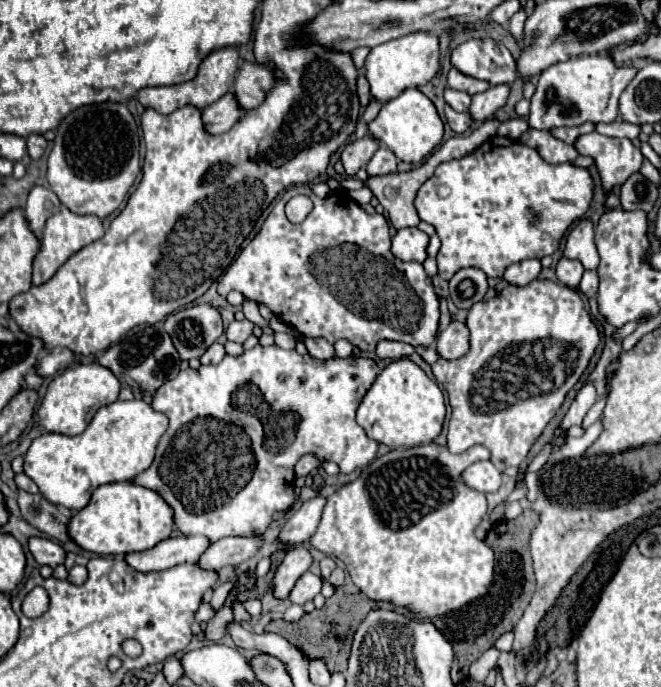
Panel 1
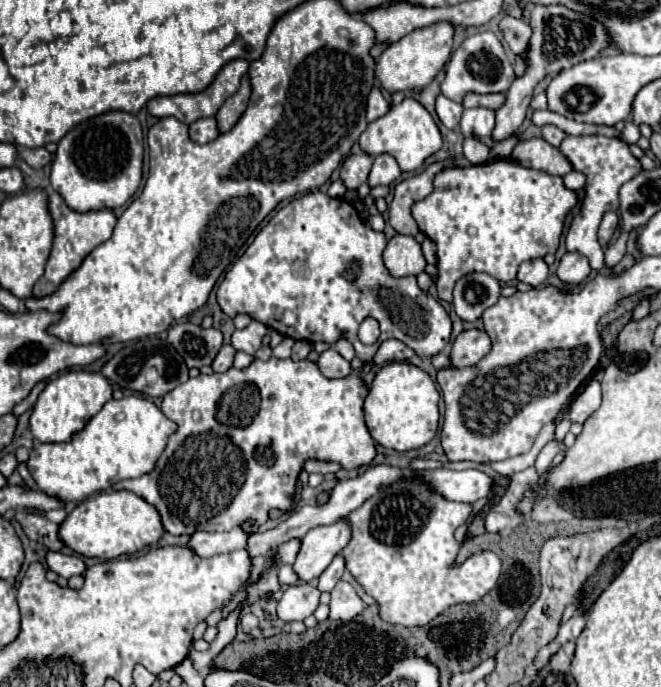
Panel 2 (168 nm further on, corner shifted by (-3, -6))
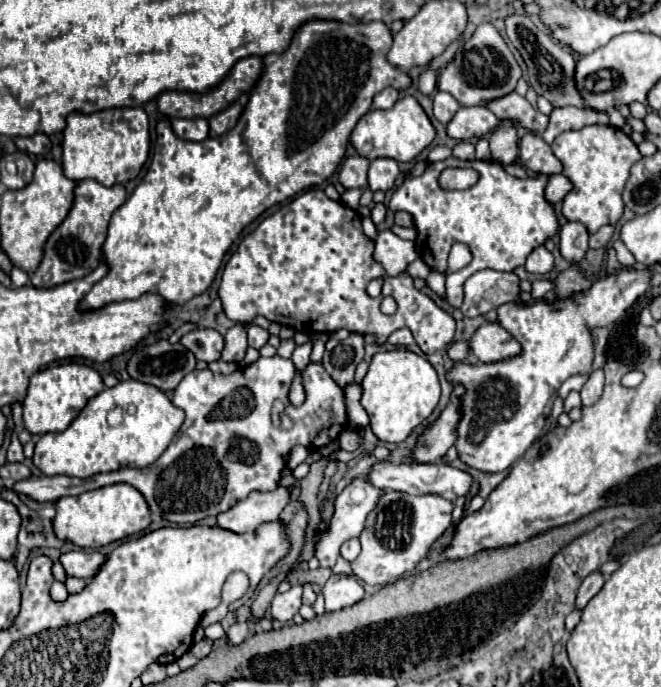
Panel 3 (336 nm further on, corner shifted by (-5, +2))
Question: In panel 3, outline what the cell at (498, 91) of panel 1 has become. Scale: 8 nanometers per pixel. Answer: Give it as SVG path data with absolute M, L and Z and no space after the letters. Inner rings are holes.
M484 105L460 107L452 121L448 123L448 135L456 141L470 141L474 137L482 137L494 131L498 125L498 117L488 111Z

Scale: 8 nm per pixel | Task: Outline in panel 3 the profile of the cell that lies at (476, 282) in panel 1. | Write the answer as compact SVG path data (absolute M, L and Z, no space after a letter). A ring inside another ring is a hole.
M494 269L476 271L464 283L464 303L460 309L466 317L484 315L502 303L514 301L520 293L518 283L520 279L514 273L502 273Z

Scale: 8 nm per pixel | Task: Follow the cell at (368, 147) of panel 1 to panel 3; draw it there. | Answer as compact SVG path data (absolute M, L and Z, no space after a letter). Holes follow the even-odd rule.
M350 155L344 159L342 169L340 169L340 183L346 189L352 187L366 187L366 173L368 173L368 165L370 161L366 157L360 155Z

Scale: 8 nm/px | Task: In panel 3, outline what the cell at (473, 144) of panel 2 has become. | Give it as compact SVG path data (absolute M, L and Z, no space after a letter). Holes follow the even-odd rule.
M460 141L460 143L456 143L456 147L452 149L452 155L454 157L458 157L458 159L468 159L468 161L472 161L474 159L474 145L470 143L470 141Z

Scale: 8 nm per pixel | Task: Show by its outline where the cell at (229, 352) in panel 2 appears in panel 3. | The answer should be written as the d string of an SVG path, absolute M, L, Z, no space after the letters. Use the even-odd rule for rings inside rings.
M236 323L234 327L228 329L226 337L224 337L226 345L222 351L222 361L234 361L240 363L244 359L244 353L248 349L248 341L246 341L246 325Z

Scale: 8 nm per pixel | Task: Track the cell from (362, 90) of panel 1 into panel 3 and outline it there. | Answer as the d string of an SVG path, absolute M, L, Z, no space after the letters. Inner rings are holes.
M386 87L386 89L382 89L380 93L374 95L372 107L374 109L390 109L396 101L398 101L398 91L392 89L392 87Z

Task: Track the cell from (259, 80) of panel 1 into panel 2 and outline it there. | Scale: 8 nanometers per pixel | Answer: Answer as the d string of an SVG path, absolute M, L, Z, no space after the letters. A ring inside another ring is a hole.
M248 75L242 79L240 89L226 99L226 103L220 107L218 115L216 115L216 123L220 133L226 133L228 129L232 129L236 125L236 121L240 119L240 115L246 111L248 99L250 99L250 83L248 83Z

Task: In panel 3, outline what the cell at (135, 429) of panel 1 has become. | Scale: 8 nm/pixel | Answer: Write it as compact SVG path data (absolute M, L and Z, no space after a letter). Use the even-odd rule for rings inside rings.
M132 379L120 381L116 387L104 389L102 393L92 397L66 431L56 435L46 433L38 437L32 463L44 475L68 475L78 479L88 479L98 473L118 471L122 467L142 469L152 465L164 453L164 449L180 429L182 421L184 421L184 411L174 407L172 401L160 389ZM130 405L134 405L136 411L130 413L128 411ZM112 407L122 407L124 411ZM106 413L108 413L108 423L118 427L110 427L106 423Z

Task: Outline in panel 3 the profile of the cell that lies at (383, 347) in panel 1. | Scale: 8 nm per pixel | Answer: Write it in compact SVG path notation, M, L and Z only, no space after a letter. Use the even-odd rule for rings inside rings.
M398 329L388 337L388 343L392 343L394 347L410 347L414 343L414 337L410 329Z

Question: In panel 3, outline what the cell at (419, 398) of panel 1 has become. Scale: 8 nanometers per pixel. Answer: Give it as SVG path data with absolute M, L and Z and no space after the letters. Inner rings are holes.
M406 349L376 353L362 381L362 389L362 407L370 417L370 427L386 443L402 443L414 427L432 415L440 399L438 375L430 361Z

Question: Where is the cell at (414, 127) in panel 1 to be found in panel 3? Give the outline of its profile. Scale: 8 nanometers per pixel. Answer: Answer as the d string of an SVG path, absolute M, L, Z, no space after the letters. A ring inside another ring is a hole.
M412 95L400 99L392 109L386 109L386 111L372 109L358 121L358 125L352 131L352 143L358 151L358 155L362 155L370 161L378 159L378 157L390 157L400 163L408 163L418 153L422 153L434 141L434 137L436 137L436 129L434 129L432 121L428 119L426 111Z

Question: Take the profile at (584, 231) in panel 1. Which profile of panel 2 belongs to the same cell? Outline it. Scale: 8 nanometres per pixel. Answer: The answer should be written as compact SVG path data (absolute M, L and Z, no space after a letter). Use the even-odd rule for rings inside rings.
M580 135L580 137L564 137L560 145L560 153L570 161L574 171L580 171L586 175L586 187L584 187L584 199L580 205L580 213L572 219L568 235L566 235L566 247L568 251L578 251L588 257L590 267L594 271L600 271L604 267L604 251L598 243L598 225L608 211L618 211L618 191L624 183L634 179L642 165L640 161L630 153L628 143L624 143L618 137L604 137L604 135Z

